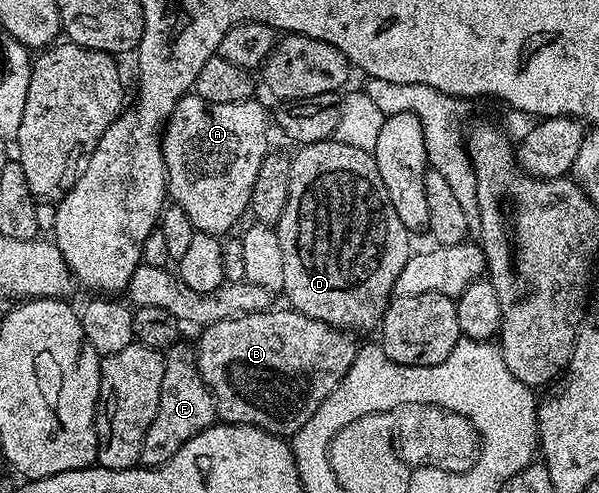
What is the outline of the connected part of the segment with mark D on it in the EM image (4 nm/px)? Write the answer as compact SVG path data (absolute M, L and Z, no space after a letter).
M336 138L320 140L314 144L307 144L296 149L297 153L292 153L291 159L291 194L287 198L287 206L283 210L281 220L275 226L279 246L283 246L283 296L286 296L288 307L295 312L302 312L307 318L315 318L327 322L336 328L352 330L360 334L368 328L376 329L381 323L382 316L385 315L385 308L388 306L393 296L393 287L399 278L399 270L409 261L411 247L409 239L411 233L408 228L399 222L399 214L395 214L395 206L391 206L391 198L387 194L387 186L383 186L383 178L379 178L379 170L372 152L365 152L362 148L347 146L343 141Z

